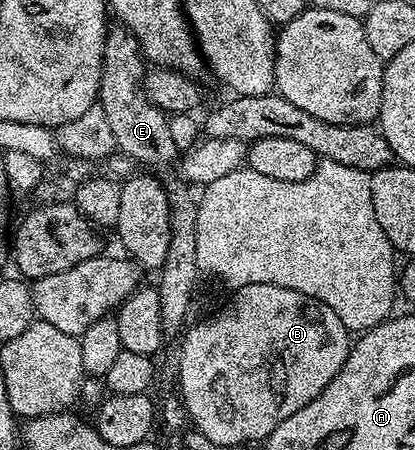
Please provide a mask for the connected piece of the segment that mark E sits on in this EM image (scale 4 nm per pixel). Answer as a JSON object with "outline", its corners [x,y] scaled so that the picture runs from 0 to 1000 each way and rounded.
{"outline":[[[284,51],[255,67],[246,173],[236,196],[234,231],[246,233],[260,276],[277,302],[282,338],[311,349],[325,369],[354,367],[354,378],[400,376],[431,356],[434,333],[414,318],[410,260],[378,242],[342,200],[342,169],[352,164],[354,138],[342,124],[333,89],[301,56]]]}

